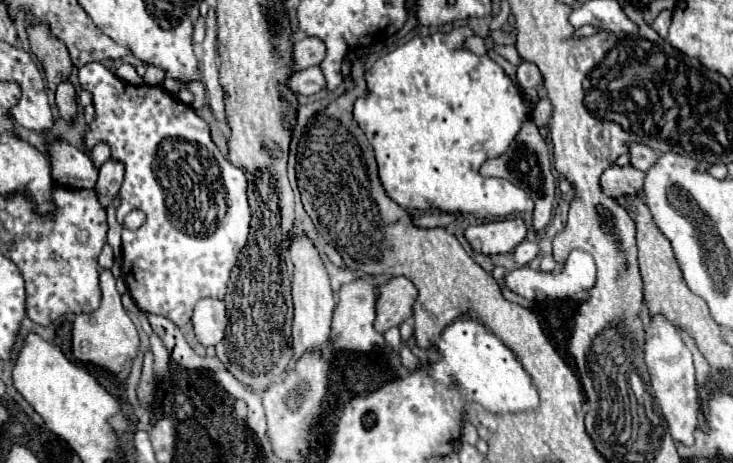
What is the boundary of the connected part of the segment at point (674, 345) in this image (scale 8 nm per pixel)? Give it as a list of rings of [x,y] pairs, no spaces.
[[[664,315],[644,317],[644,363],[650,373],[650,385],[654,391],[654,397],[662,409],[662,415],[668,421],[672,439],[676,443],[692,445],[694,443],[694,429],[698,425],[698,389],[696,389],[696,377],[694,377],[694,363],[692,353],[684,345],[680,331],[668,321]]]

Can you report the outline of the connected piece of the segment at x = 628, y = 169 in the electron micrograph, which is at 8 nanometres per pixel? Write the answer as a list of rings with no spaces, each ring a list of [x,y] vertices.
[[[632,165],[608,167],[601,176],[600,186],[610,197],[638,195],[644,191],[644,173]]]

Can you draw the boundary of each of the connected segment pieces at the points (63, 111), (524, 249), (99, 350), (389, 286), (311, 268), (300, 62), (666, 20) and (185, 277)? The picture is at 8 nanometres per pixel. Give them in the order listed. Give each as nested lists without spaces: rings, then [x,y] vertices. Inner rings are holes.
[[[62,81],[56,89],[56,107],[60,111],[60,117],[66,123],[72,123],[78,115],[78,103],[76,103],[76,91],[70,81]]]
[[[522,241],[522,243],[514,249],[512,257],[514,257],[514,261],[516,261],[518,265],[526,265],[526,263],[530,263],[530,261],[532,261],[538,253],[540,253],[538,243],[532,243],[532,241]]]
[[[100,271],[100,287],[102,287],[102,303],[92,313],[82,313],[76,317],[72,327],[72,353],[78,361],[88,361],[100,365],[112,373],[120,373],[126,367],[128,359],[134,359],[138,353],[138,331],[130,321],[126,309],[122,307],[120,293],[116,291],[116,279],[112,271]],[[88,343],[84,349],[82,345]]]
[[[390,277],[378,287],[376,303],[376,331],[384,333],[390,327],[398,327],[412,315],[412,305],[416,301],[416,287],[406,277]]]
[[[294,231],[290,235],[288,253],[294,265],[292,273],[292,295],[294,295],[294,325],[292,325],[292,345],[294,359],[298,359],[308,349],[324,349],[330,337],[330,321],[332,311],[336,307],[328,273],[324,269],[324,261],[310,237]]]
[[[306,37],[298,43],[294,43],[294,63],[298,69],[308,69],[312,65],[320,65],[324,55],[326,55],[326,47],[316,37]]]
[[[662,11],[656,21],[652,23],[652,29],[660,35],[660,37],[666,37],[668,35],[668,27],[670,27],[670,19],[672,19],[672,11]]]
[[[88,63],[78,69],[82,89],[90,91],[96,107],[96,121],[86,135],[86,147],[92,149],[98,141],[106,141],[112,157],[126,165],[126,177],[120,189],[122,203],[118,207],[118,223],[132,209],[146,213],[146,223],[140,229],[122,229],[122,277],[136,305],[154,315],[170,319],[184,327],[190,323],[192,309],[202,297],[224,299],[230,271],[238,261],[250,233],[250,205],[246,199],[244,171],[234,167],[212,143],[210,129],[204,119],[180,101],[174,101],[160,87],[128,85],[118,79],[102,63]]]

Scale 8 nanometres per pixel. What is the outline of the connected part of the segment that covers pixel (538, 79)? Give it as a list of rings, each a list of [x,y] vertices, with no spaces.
[[[522,61],[518,65],[518,83],[526,91],[526,95],[530,95],[532,99],[540,101],[540,93],[542,93],[542,73],[538,71],[538,67],[534,63]]]

